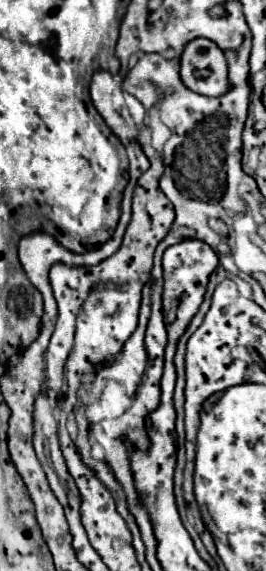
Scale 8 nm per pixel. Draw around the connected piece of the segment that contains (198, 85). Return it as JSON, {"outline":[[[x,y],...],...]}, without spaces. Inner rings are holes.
{"outline":[[[192,39],[180,55],[182,83],[200,95],[218,97],[228,91],[226,59],[210,39]]]}

